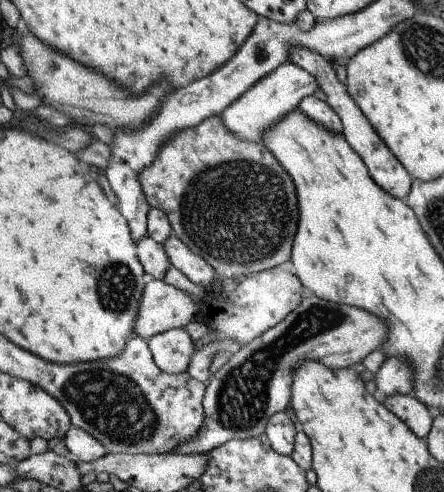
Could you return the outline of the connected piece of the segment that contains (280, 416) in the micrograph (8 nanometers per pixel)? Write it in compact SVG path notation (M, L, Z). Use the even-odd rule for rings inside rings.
M274 413L265 426L265 437L269 441L271 449L282 456L289 456L293 449L295 427L287 413Z

